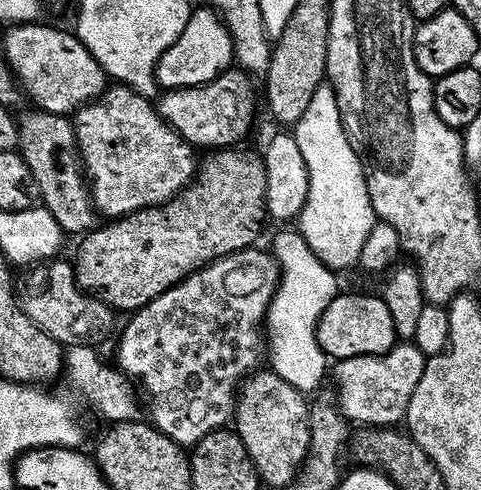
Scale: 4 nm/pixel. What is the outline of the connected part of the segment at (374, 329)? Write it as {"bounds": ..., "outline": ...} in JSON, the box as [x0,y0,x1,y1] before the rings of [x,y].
{"bounds":[317,291,399,361],"outline":[[[342,291],[323,310],[317,323],[317,341],[326,357],[334,361],[352,356],[378,356],[393,348],[399,337],[391,322],[391,310],[380,295],[368,296],[365,292]]]}

